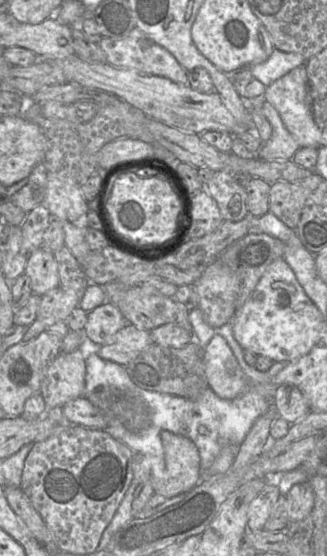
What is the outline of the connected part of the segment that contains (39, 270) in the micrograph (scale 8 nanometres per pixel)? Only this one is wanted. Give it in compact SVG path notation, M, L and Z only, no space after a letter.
M38 248L28 255L25 272L32 292L42 296L60 287L58 265L52 252Z

